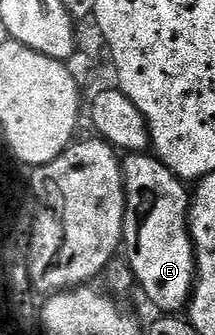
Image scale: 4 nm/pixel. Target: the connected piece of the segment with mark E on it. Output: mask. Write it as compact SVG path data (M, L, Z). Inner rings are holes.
M127 153L121 159L123 165L123 184L125 185L125 193L127 194L127 208L125 209L125 221L123 222L123 246L125 252L125 261L131 266L131 271L135 275L135 281L138 290L143 290L147 294L147 299L155 307L160 307L163 313L179 313L179 311L188 306L191 292L195 290L195 246L191 240L191 224L189 216L191 214L191 195L189 187L184 180L181 180L172 173L160 159L156 159L151 153Z

